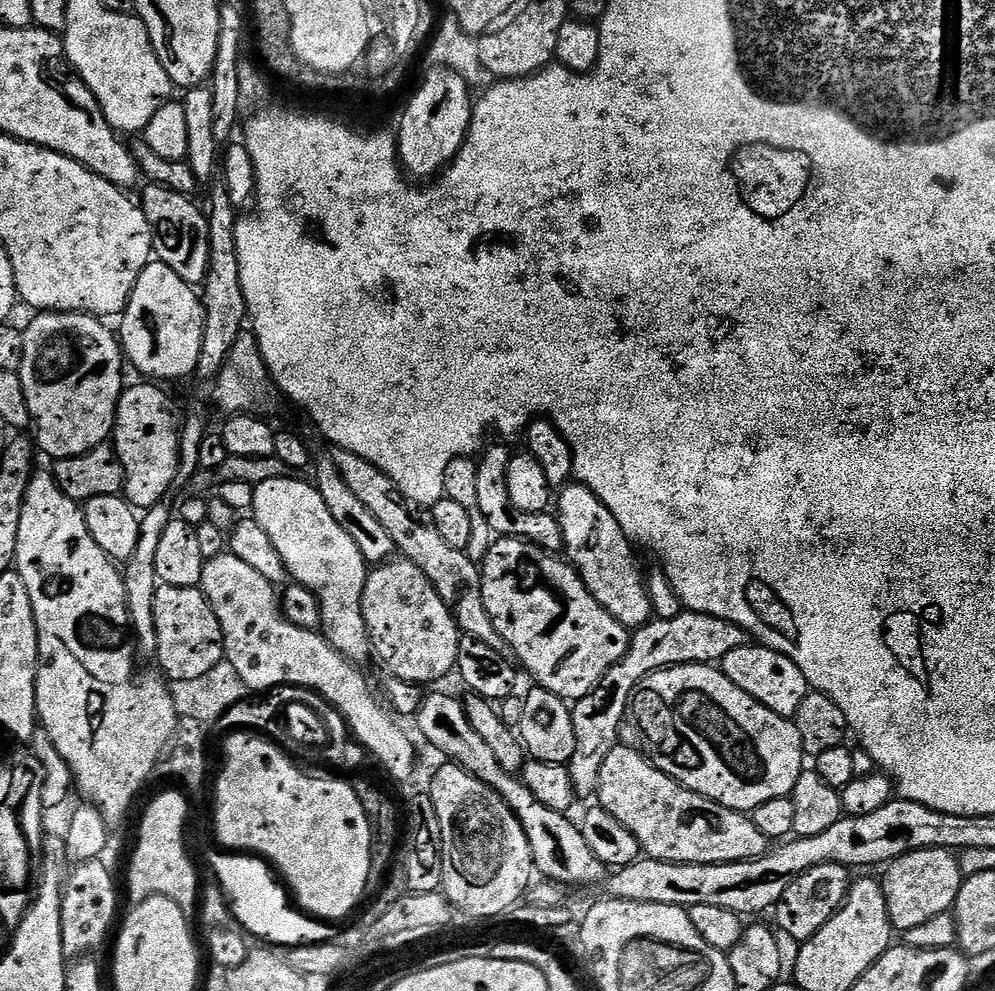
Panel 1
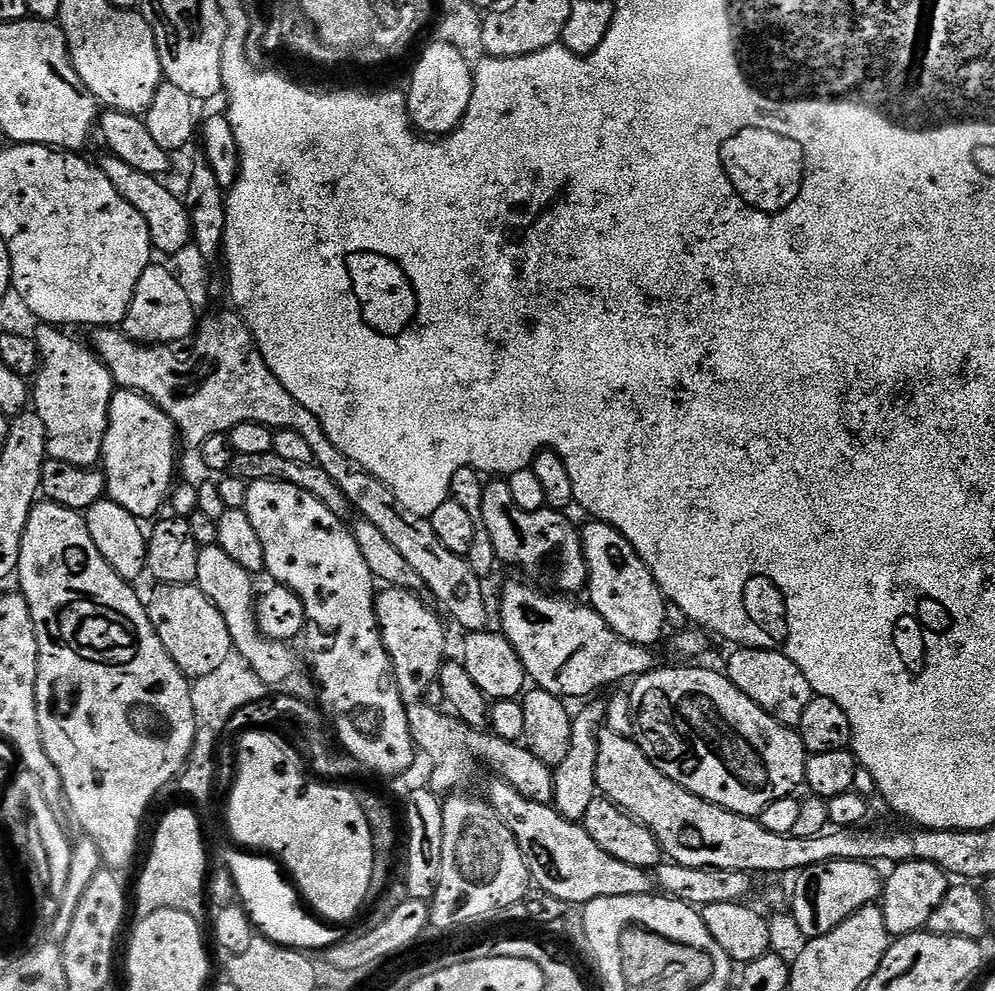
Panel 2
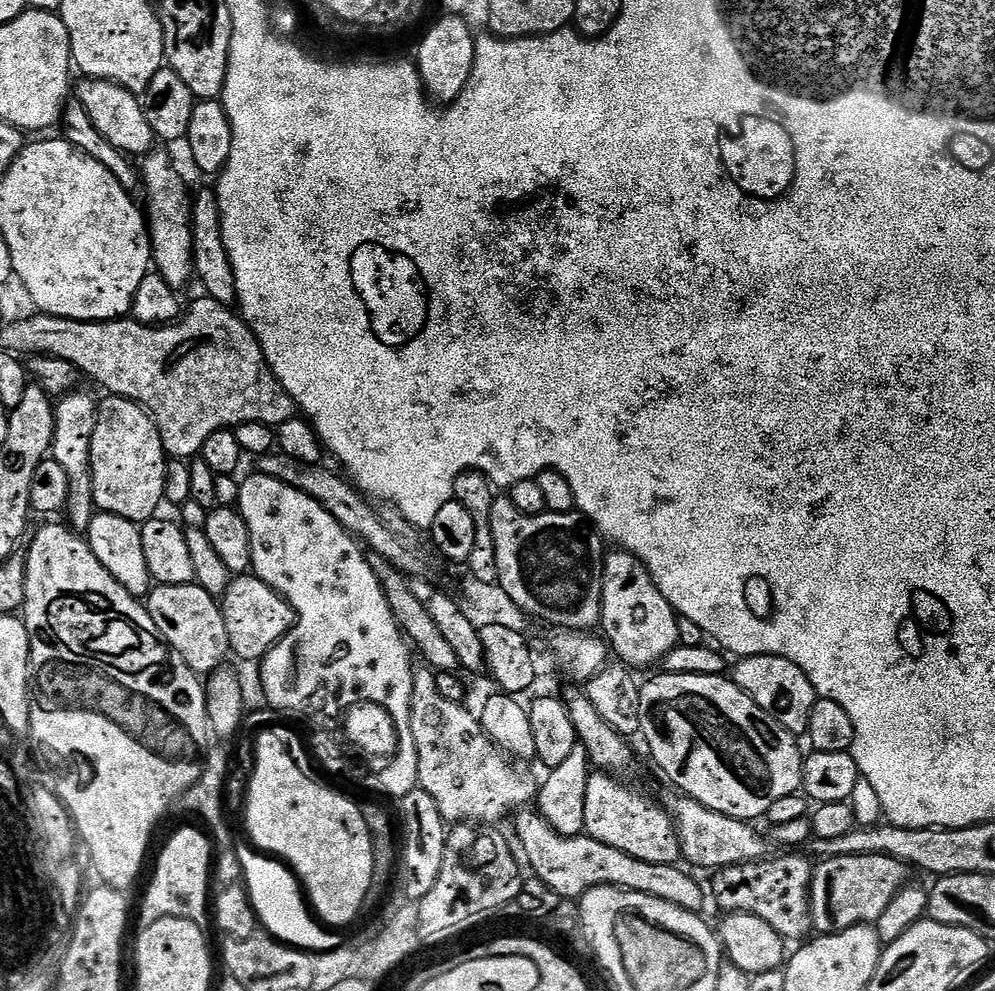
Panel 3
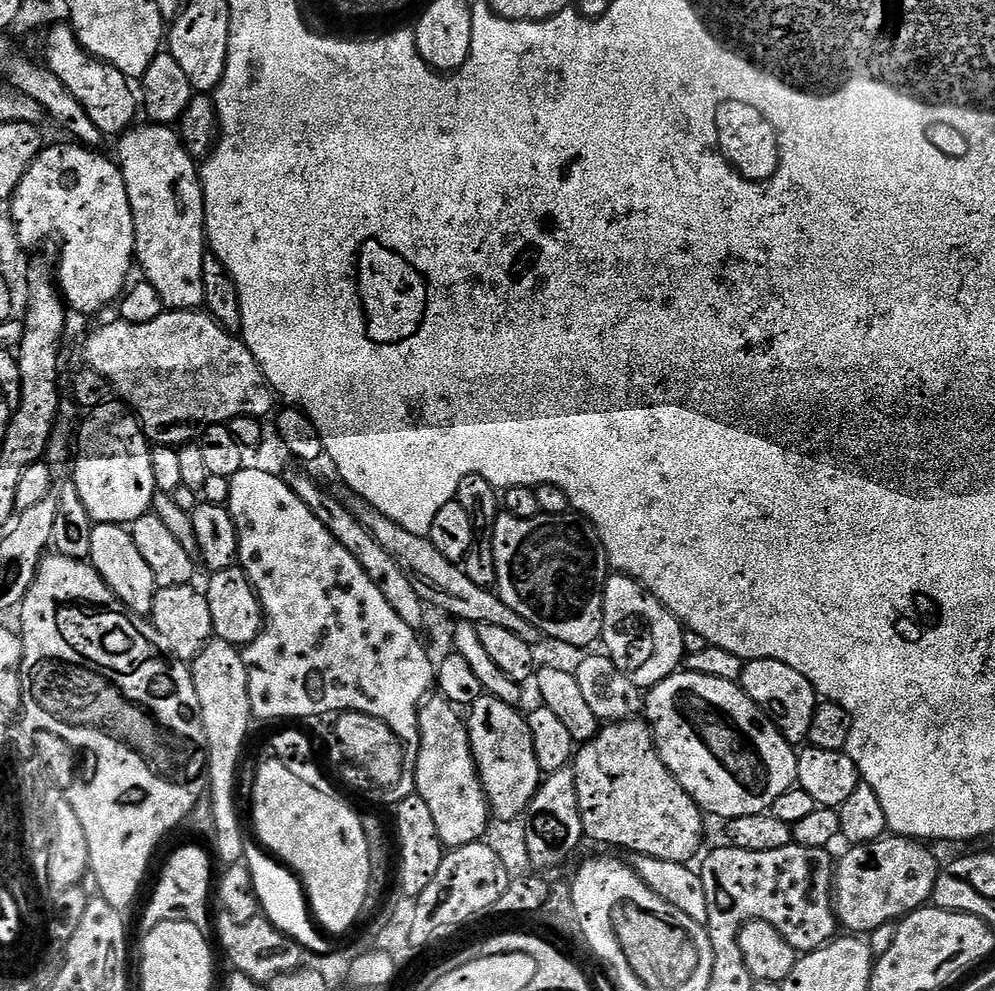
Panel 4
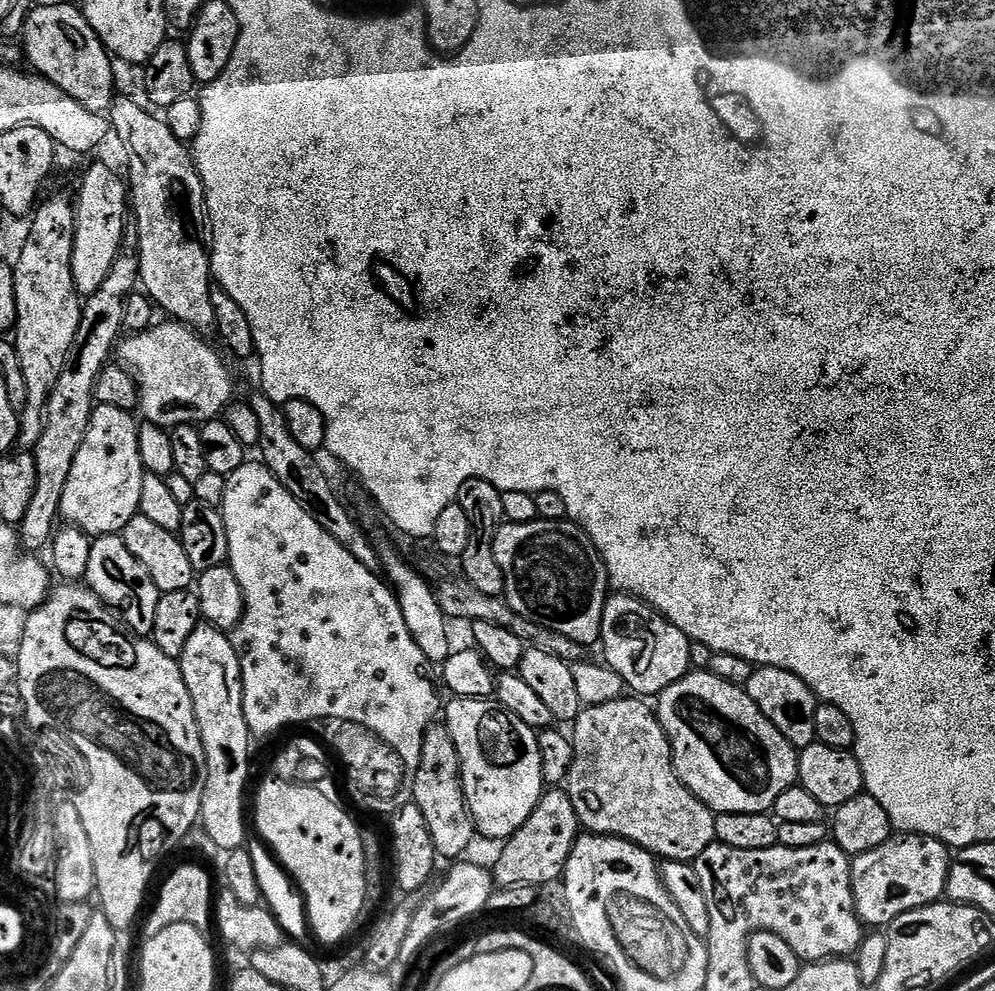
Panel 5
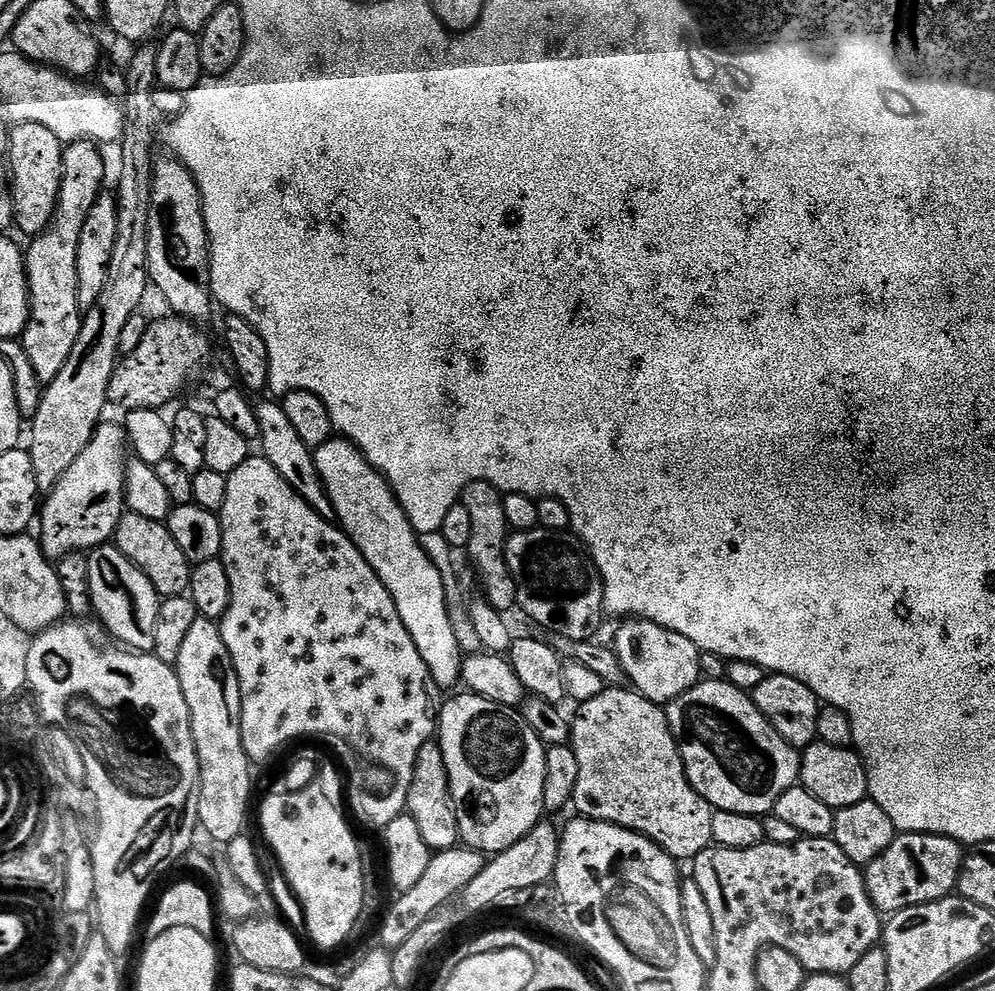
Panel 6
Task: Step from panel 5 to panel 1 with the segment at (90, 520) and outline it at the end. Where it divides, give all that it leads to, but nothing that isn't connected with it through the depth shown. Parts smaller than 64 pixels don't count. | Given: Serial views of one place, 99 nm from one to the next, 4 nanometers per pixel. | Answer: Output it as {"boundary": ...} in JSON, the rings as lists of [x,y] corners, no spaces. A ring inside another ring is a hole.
{"boundary":[[[152,382],[125,387],[118,402],[114,447],[122,462],[124,491],[129,504],[147,510],[162,500],[179,468],[181,417],[172,411],[176,404]]]}

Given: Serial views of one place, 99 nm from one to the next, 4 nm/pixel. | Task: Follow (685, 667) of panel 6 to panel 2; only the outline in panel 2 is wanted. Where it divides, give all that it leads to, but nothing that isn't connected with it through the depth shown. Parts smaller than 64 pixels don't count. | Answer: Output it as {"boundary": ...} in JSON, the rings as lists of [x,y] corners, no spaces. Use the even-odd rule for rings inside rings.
{"boundary":[[[600,520],[583,525],[580,541],[588,563],[587,603],[608,623],[610,630],[626,638],[626,642],[656,646],[660,635],[666,632],[664,619],[668,604],[646,562],[638,558],[634,546],[630,546],[621,532]]]}

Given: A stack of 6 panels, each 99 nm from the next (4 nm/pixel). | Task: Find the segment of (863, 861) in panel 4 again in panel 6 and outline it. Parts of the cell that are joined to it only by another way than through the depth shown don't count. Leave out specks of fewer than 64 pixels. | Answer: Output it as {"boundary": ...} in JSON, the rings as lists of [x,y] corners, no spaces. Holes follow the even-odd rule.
{"boundary":[[[929,832],[897,835],[896,841],[863,869],[866,890],[882,914],[901,912],[910,906],[944,900],[957,891],[965,855],[965,845],[949,836]]]}

